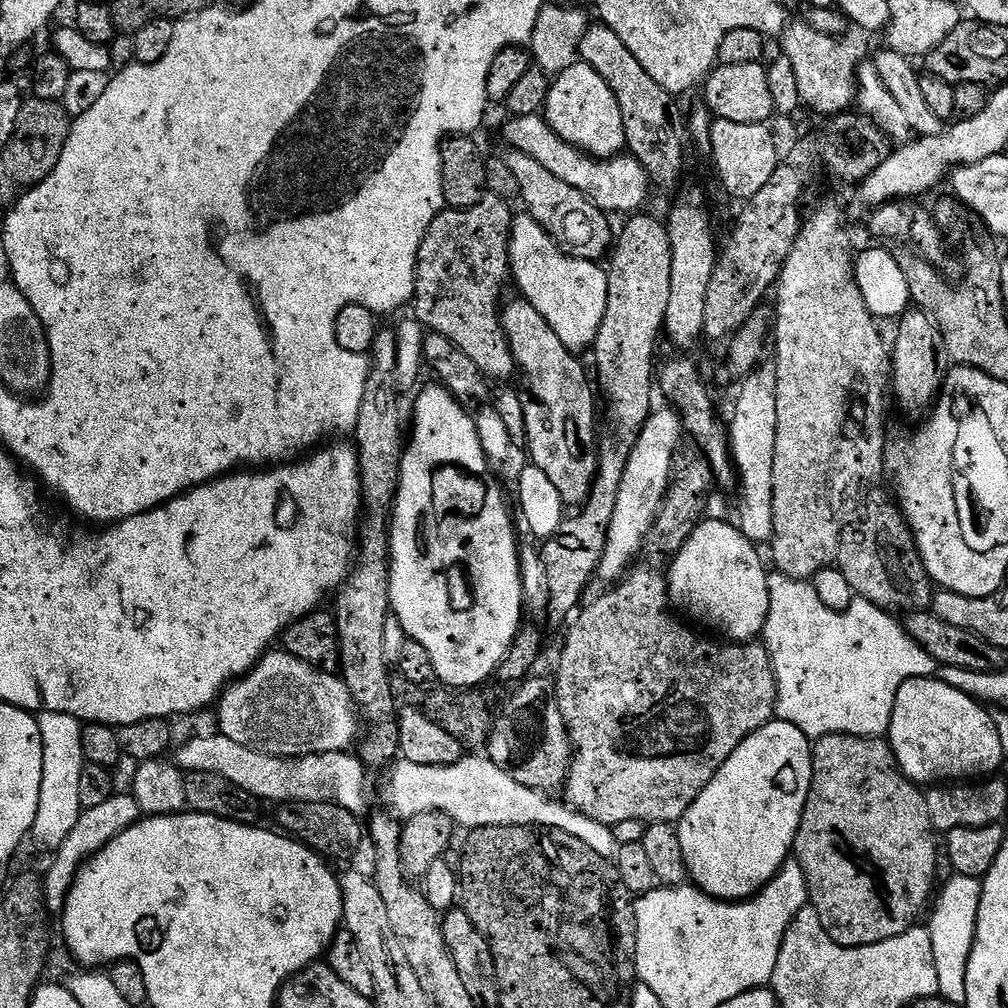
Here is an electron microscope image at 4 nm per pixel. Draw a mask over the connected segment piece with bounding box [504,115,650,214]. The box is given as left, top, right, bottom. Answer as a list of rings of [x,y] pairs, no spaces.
[[[543,115],[518,116],[509,119],[504,128],[504,140],[513,151],[526,154],[536,162],[542,162],[554,178],[562,178],[566,186],[574,186],[574,190],[588,197],[593,204],[598,205],[605,214],[624,212],[632,214],[644,204],[648,196],[650,177],[645,168],[630,154],[621,154],[611,158],[597,158],[580,151],[572,144],[567,144],[562,137],[554,132]]]

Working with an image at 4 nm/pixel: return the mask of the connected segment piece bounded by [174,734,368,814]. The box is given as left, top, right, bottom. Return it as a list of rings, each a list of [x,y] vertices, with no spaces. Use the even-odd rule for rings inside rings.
[[[219,734],[196,736],[189,744],[175,749],[174,763],[181,772],[209,772],[230,778],[234,786],[250,790],[261,802],[276,800],[277,805],[289,802],[330,802],[341,804],[351,812],[363,813],[368,800],[366,765],[359,755],[348,752],[327,752],[309,756],[271,756],[250,750]]]

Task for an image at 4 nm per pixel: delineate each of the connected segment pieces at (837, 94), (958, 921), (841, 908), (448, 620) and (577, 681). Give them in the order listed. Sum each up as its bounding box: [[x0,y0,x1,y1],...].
[[782,22,858,118],[927,875,980,1006],[794,734,938,948],[388,382,526,689],[554,567,776,826]]

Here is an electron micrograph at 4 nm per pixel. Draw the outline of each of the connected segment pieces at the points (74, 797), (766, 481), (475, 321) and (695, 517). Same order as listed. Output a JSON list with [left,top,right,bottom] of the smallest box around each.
[[31,712,86,850],[730,366,778,546],[415,194,514,382],[647,446,714,558]]

